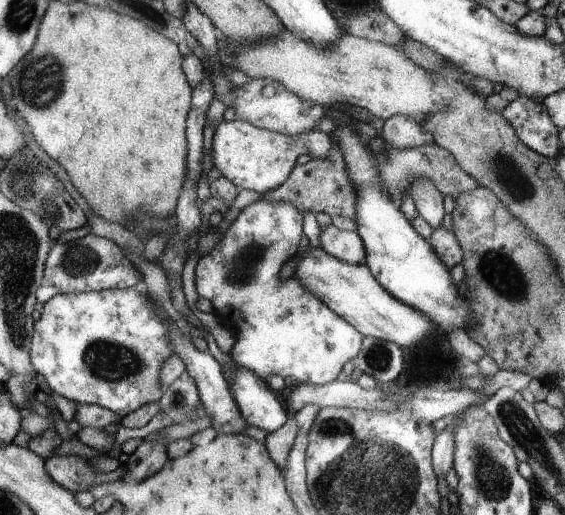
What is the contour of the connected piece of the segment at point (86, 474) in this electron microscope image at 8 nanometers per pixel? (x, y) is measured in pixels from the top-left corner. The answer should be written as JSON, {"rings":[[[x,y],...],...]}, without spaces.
{"rings":[[[53,455],[52,458],[45,460],[45,466],[49,476],[73,494],[88,492],[97,484],[118,482],[129,473],[129,467],[122,464],[116,471],[110,473],[97,471],[89,460],[78,456]]]}

